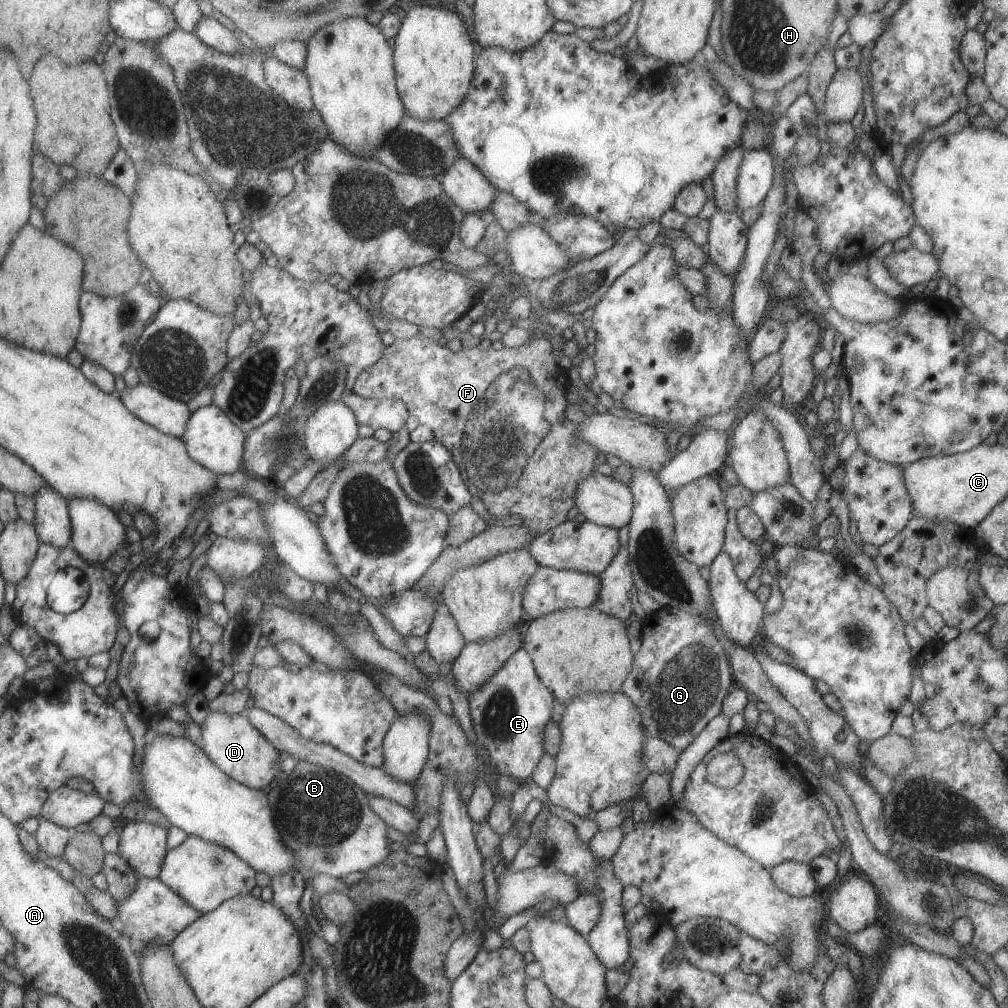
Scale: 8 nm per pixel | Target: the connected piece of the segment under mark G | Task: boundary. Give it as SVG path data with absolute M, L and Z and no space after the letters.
M661 606L646 614L639 633L639 650L633 655L631 672L620 686L620 691L639 710L644 730L681 751L693 742L712 718L721 713L722 700L734 685L727 654L711 628L711 620L703 614L691 616L689 612Z

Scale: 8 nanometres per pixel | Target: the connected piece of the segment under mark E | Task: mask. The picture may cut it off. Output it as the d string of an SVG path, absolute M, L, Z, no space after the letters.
M521 647L487 682L469 694L471 728L477 742L487 751L498 774L519 781L531 778L543 756L543 728L551 720L554 698L535 674L527 651Z

